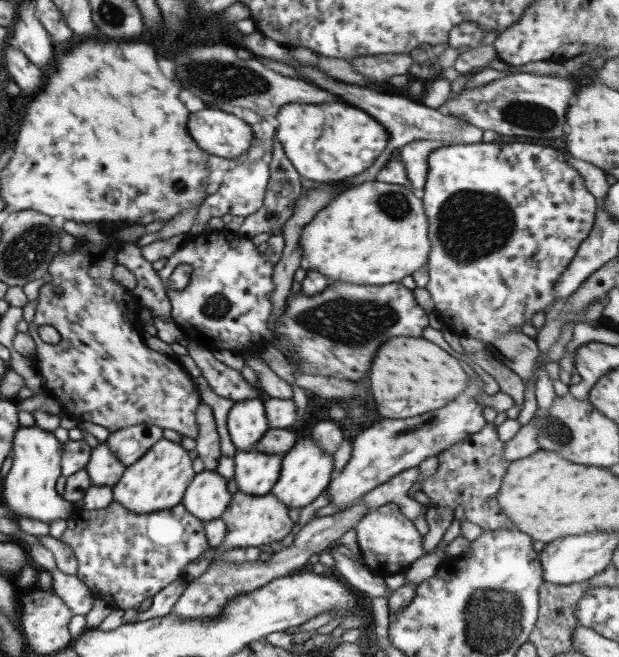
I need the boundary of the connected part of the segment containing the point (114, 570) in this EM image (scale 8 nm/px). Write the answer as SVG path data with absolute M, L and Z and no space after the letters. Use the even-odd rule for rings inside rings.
M111 501L105 508L85 510L76 507L66 518L67 528L59 541L71 549L77 564L75 576L94 598L119 609L138 608L143 600L152 599L167 585L182 576L187 564L199 558L209 548L203 536L203 522L186 511L181 503L170 509L154 513L129 512L118 502Z

